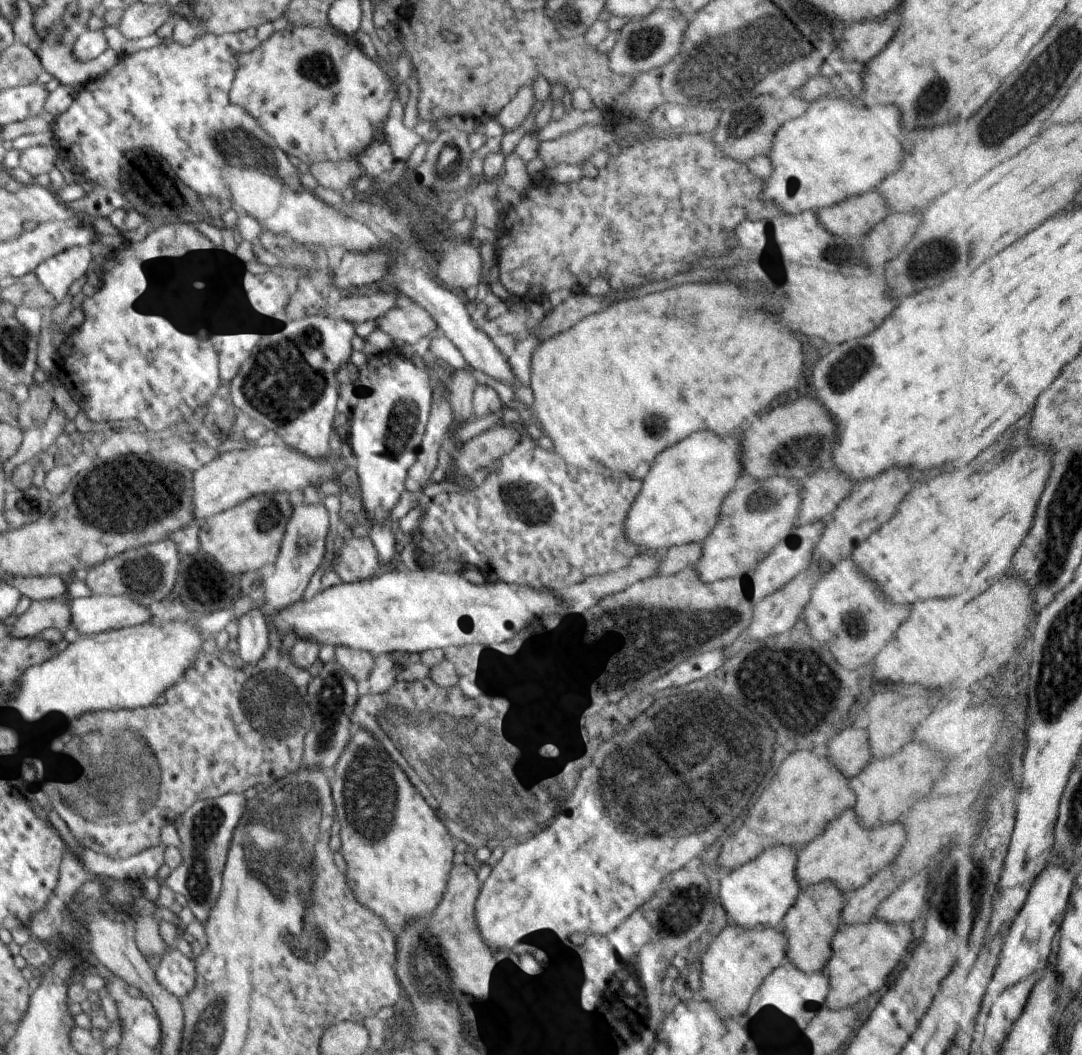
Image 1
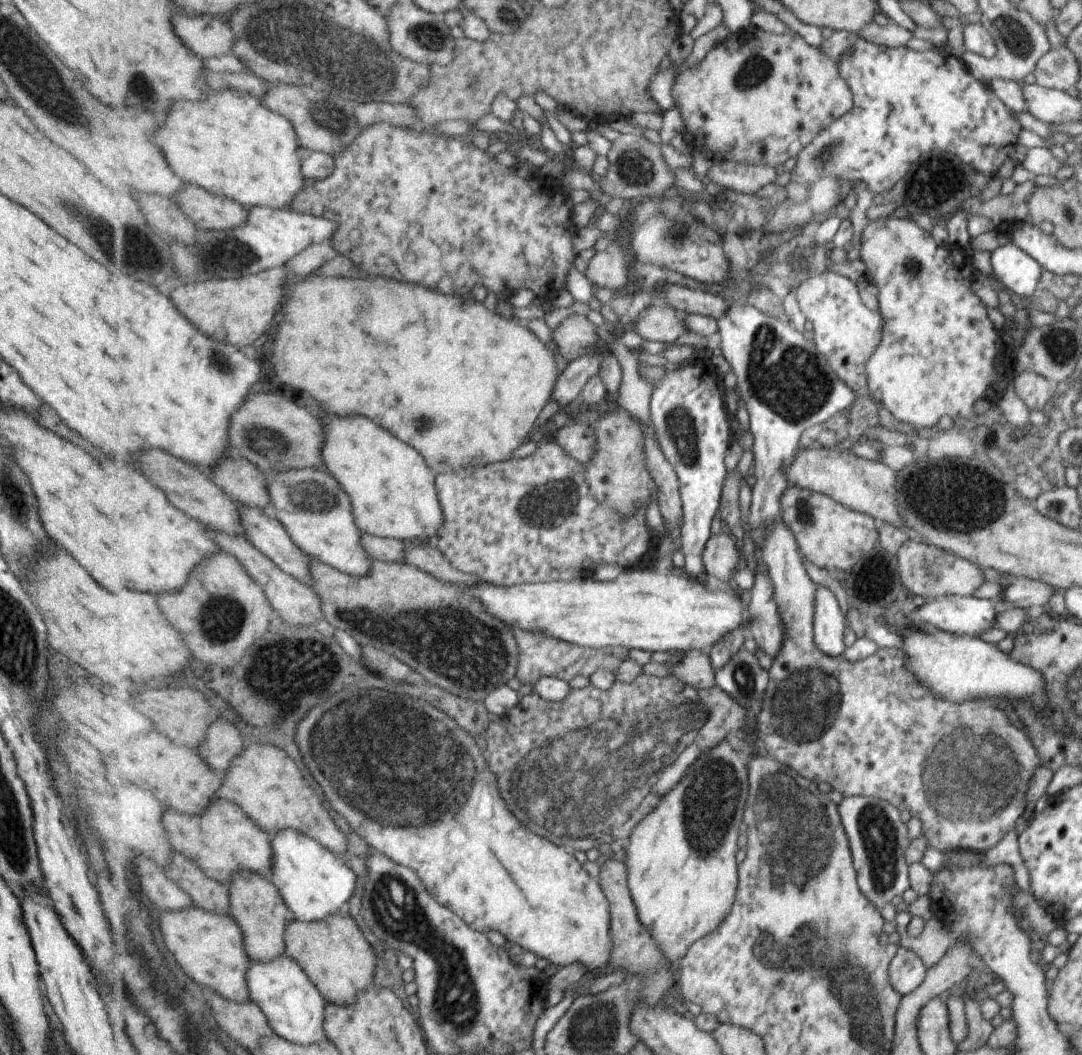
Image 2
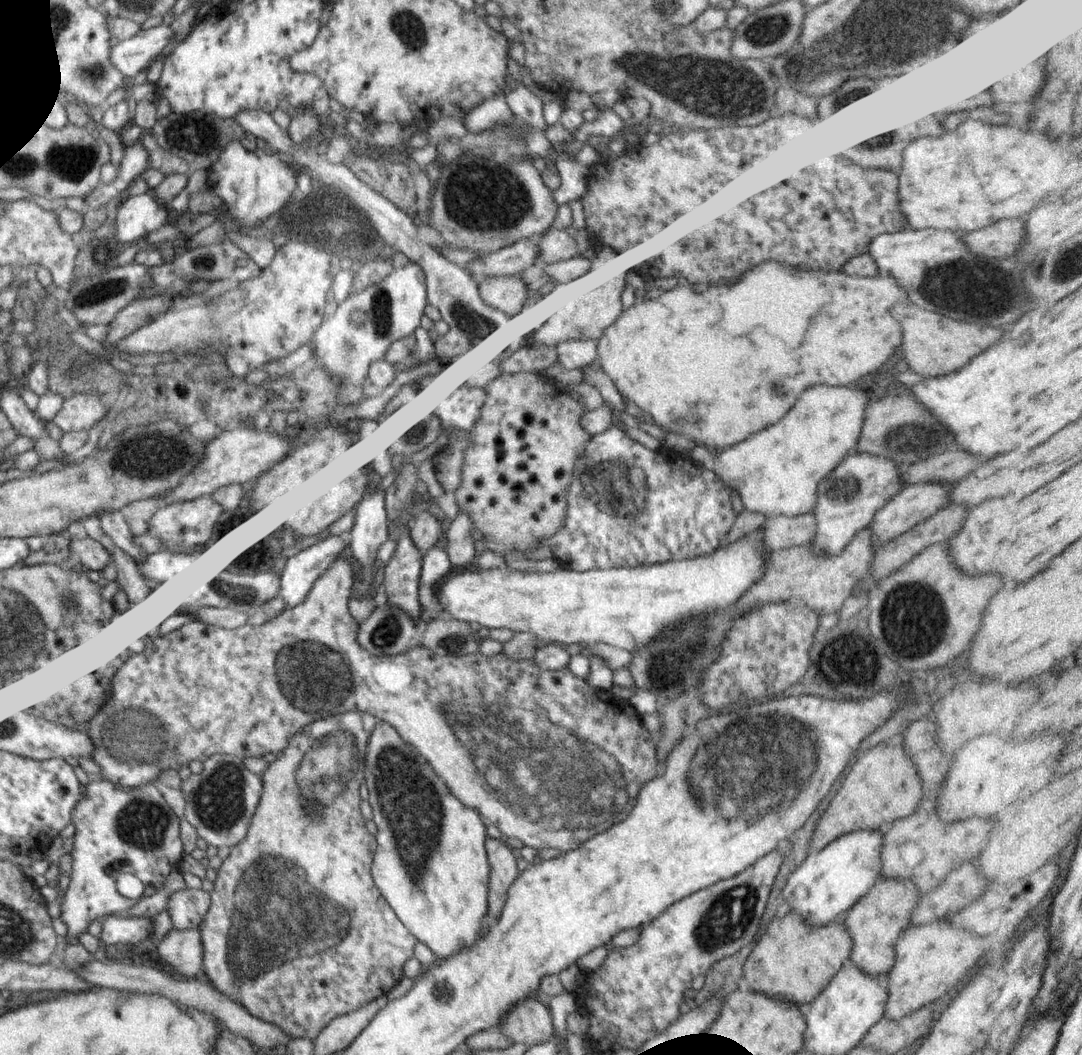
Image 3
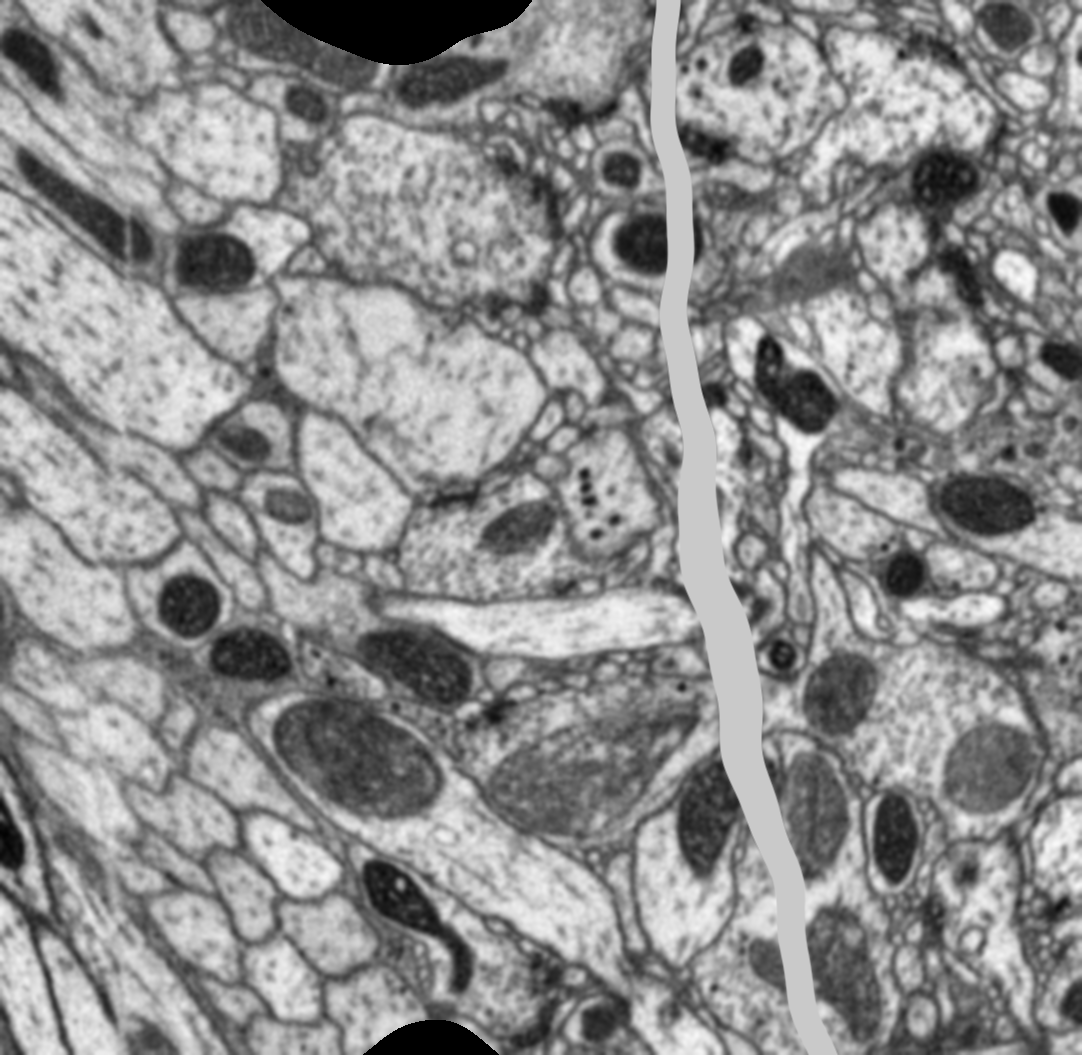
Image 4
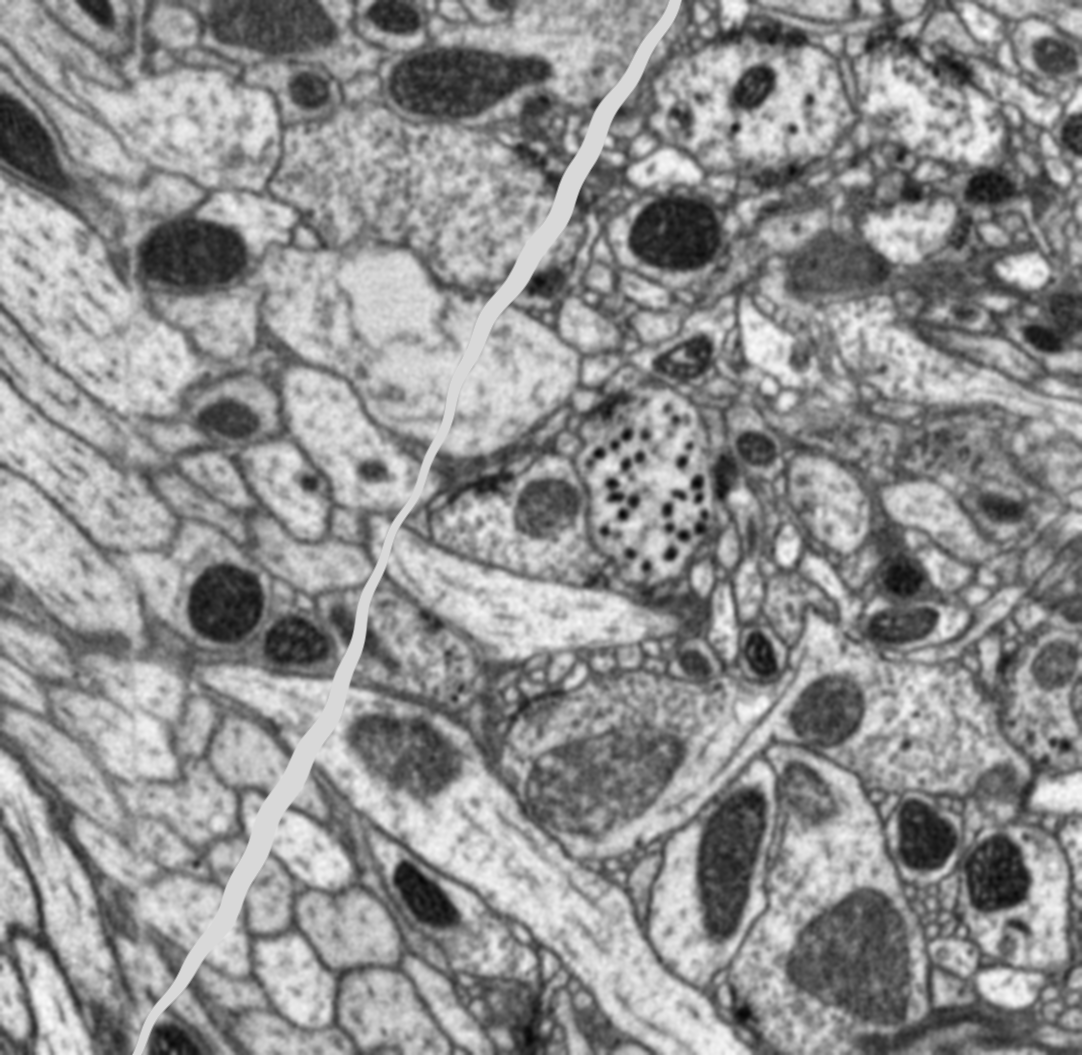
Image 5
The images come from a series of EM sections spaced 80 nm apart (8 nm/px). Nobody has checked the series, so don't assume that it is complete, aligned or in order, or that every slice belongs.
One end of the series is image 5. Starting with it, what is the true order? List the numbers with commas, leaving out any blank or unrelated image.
5, 3, 4, 2, 1

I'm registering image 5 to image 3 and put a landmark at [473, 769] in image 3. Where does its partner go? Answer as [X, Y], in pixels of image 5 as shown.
[676, 791]

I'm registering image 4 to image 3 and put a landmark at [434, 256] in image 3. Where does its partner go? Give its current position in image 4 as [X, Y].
[711, 304]

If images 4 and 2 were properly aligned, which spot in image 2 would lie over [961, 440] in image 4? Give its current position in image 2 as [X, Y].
[939, 426]

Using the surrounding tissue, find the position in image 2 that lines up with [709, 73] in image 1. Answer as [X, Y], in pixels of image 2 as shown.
[372, 73]

